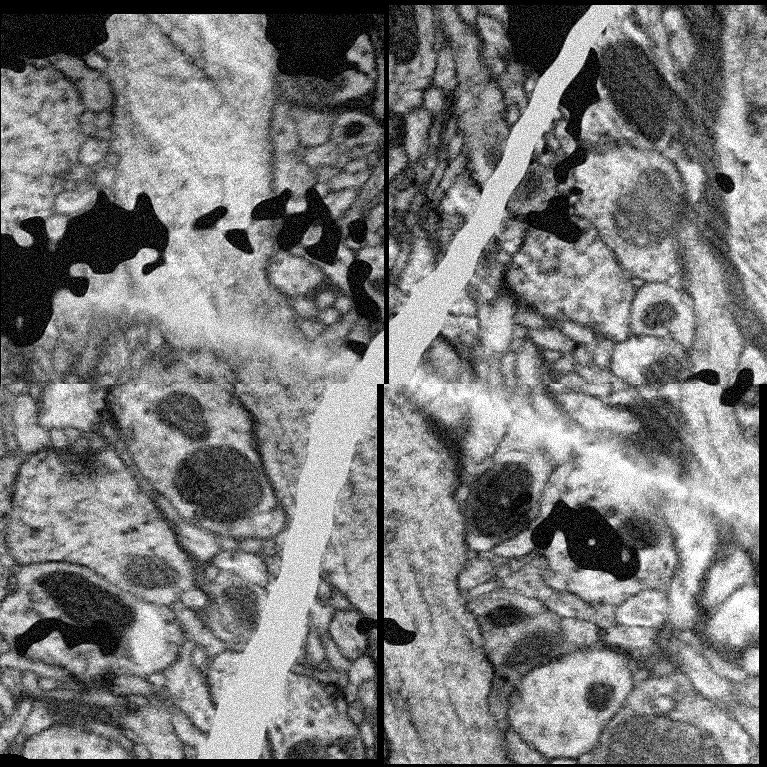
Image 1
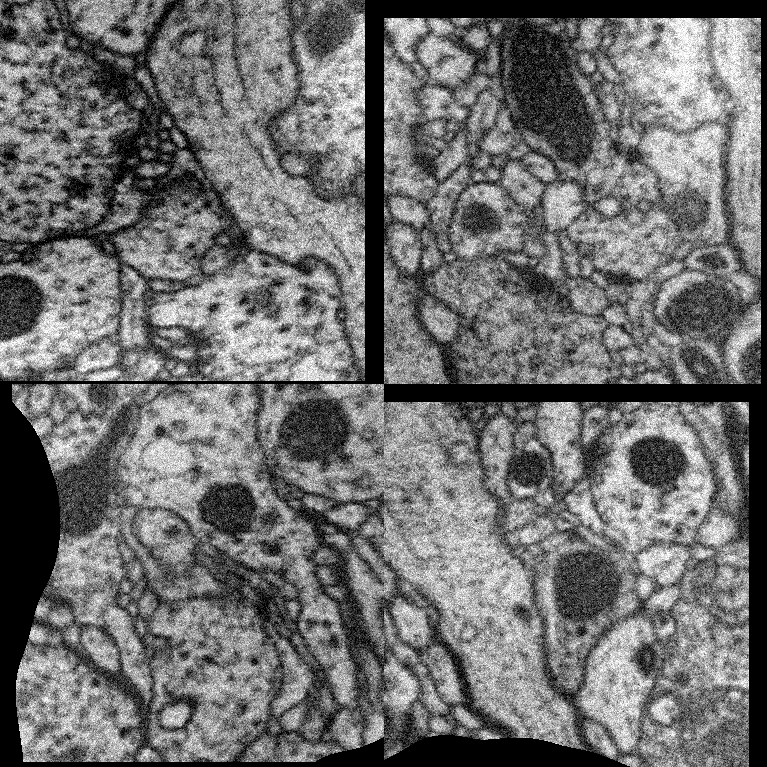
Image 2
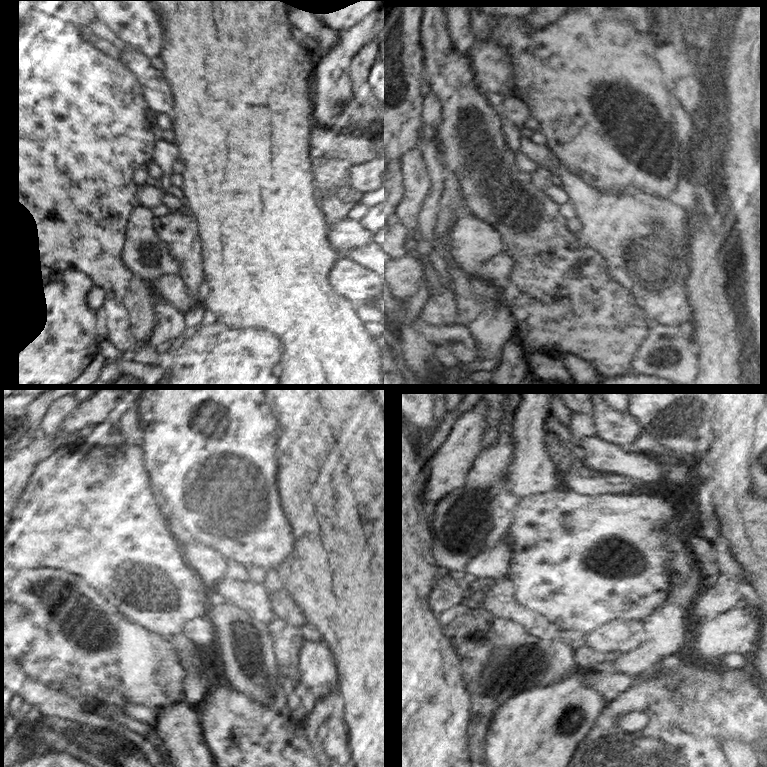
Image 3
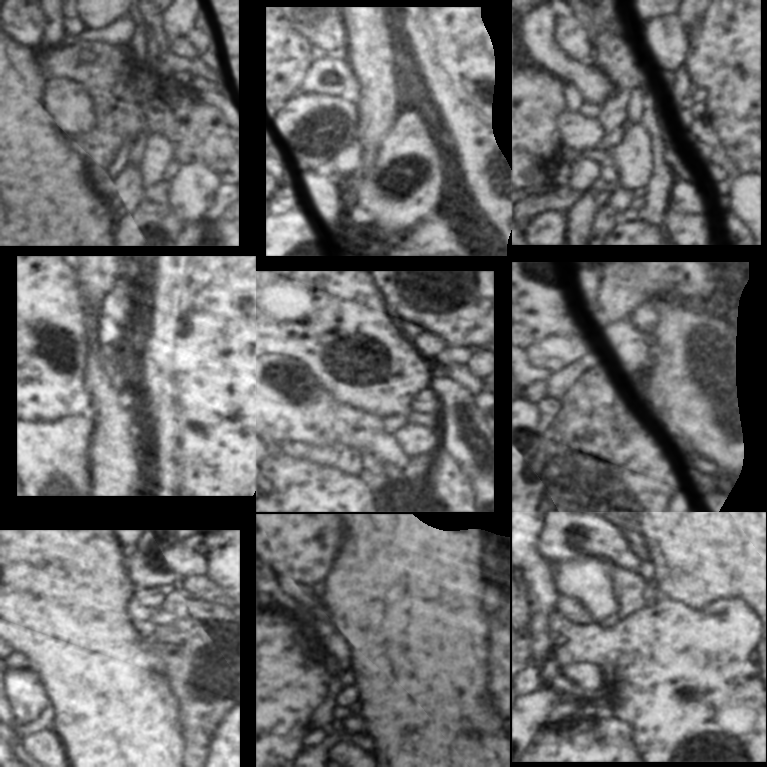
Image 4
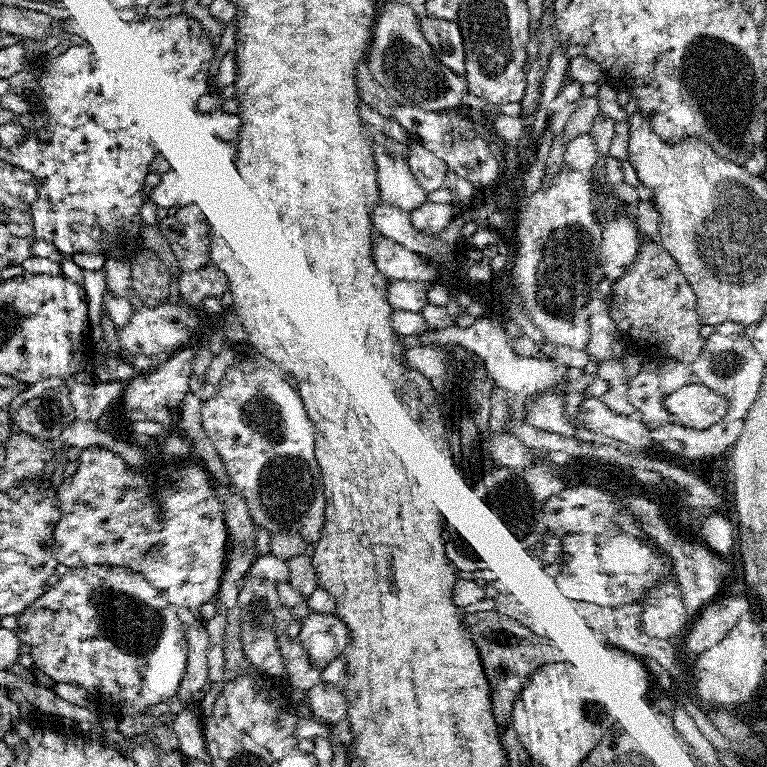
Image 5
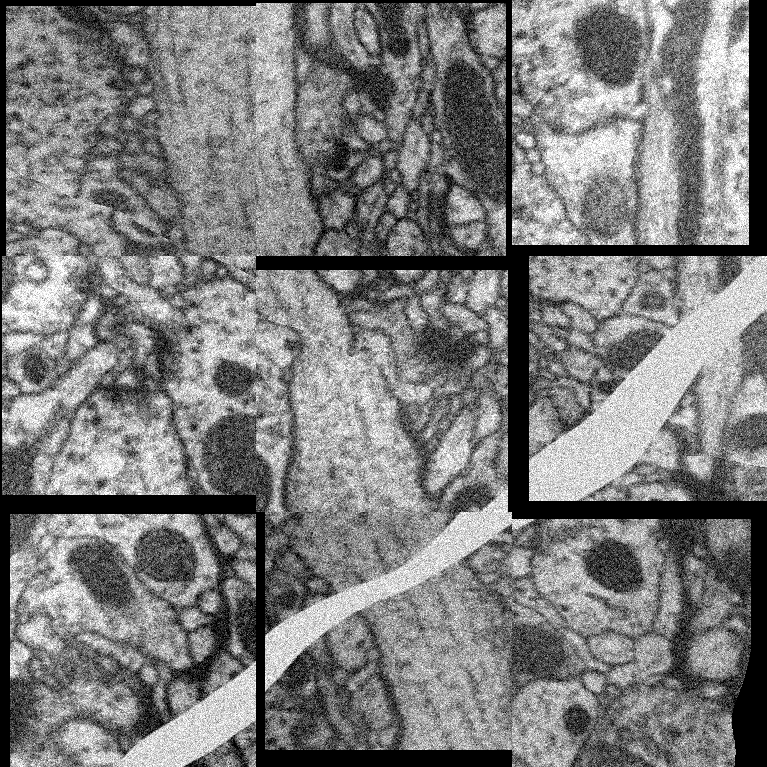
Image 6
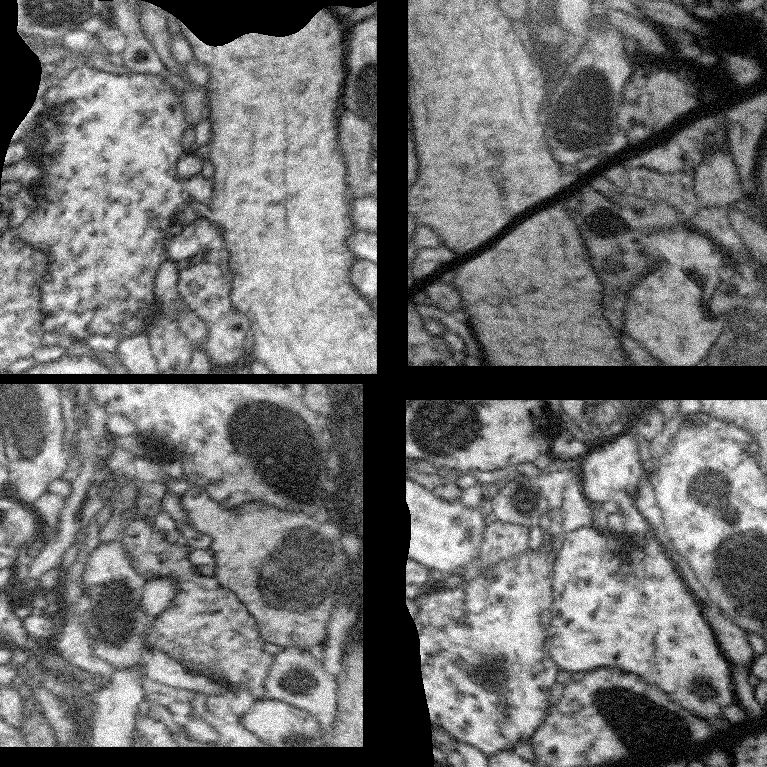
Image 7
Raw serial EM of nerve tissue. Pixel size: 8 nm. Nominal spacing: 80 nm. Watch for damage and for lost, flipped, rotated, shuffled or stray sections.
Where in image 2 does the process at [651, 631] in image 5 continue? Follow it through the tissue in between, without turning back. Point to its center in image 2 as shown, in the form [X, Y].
[663, 565]

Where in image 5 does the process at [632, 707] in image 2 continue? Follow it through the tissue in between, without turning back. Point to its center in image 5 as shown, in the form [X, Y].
[559, 718]

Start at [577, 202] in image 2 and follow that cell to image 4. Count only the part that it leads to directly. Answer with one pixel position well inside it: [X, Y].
[183, 13]

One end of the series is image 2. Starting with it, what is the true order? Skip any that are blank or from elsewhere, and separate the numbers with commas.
2, 4, 6, 3, 1, 7, 5

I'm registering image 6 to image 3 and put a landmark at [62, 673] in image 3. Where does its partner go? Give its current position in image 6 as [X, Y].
[84, 636]

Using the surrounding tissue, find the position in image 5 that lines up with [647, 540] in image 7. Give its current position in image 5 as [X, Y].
[186, 457]

